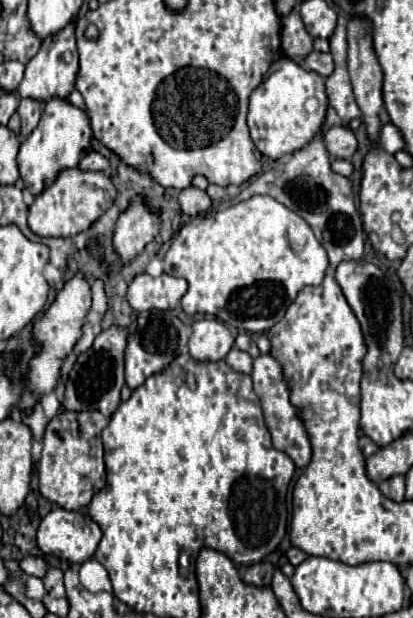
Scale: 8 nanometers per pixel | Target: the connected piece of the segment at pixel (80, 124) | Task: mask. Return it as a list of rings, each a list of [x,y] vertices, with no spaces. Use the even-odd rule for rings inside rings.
[[[53,97],[45,103],[37,129],[33,129],[33,133],[21,143],[17,155],[21,179],[25,181],[27,189],[33,195],[39,195],[45,187],[49,187],[55,181],[55,175],[61,169],[77,167],[81,157],[89,151],[89,147],[91,147],[91,127],[87,113],[69,103],[69,99]]]

